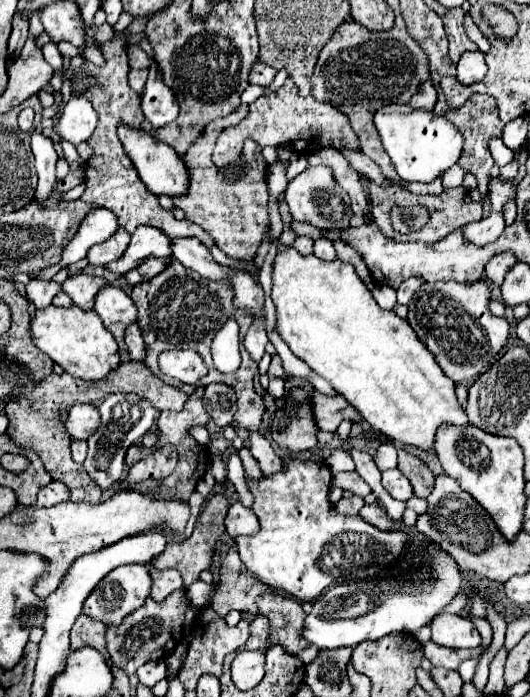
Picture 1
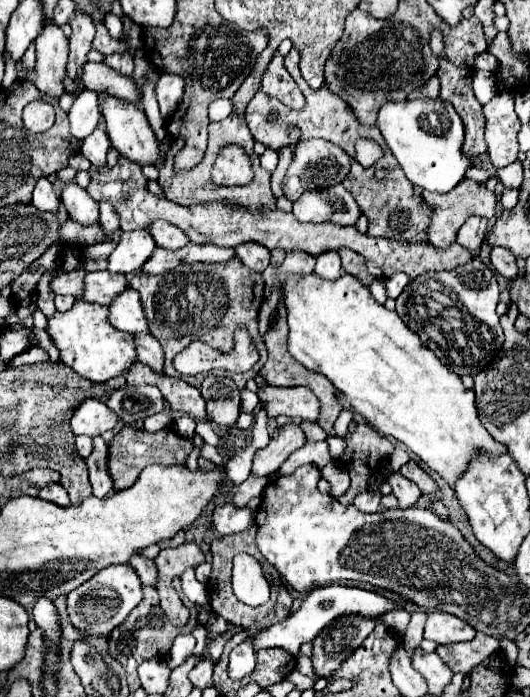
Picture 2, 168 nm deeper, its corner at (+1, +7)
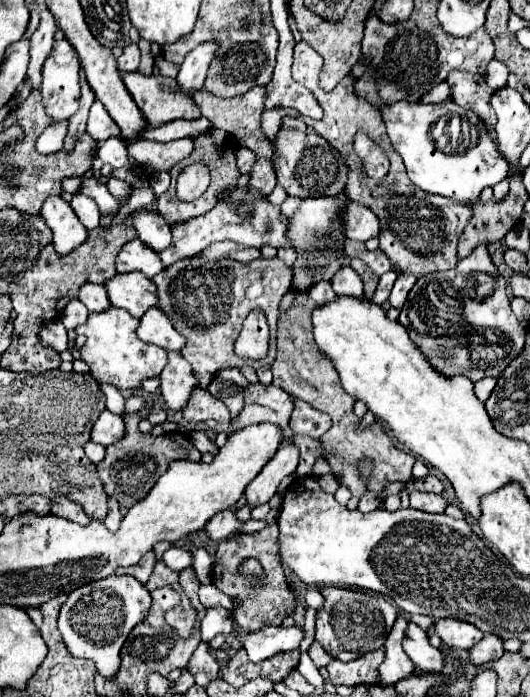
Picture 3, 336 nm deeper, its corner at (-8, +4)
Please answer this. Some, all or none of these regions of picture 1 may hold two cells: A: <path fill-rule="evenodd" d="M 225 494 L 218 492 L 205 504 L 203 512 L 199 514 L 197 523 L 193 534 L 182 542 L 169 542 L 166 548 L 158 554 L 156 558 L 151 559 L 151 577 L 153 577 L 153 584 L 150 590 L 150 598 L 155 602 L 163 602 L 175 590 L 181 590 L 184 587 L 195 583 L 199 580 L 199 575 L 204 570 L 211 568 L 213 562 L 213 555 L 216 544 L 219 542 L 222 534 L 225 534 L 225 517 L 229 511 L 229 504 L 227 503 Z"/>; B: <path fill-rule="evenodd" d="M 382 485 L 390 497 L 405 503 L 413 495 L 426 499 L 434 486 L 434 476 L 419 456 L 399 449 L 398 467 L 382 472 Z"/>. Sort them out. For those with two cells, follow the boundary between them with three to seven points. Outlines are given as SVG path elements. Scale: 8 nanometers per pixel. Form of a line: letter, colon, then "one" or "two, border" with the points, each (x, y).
A: two, border (152, 567), (157, 569), (164, 569), (166, 567), (176, 568), (184, 586)
B: two, border (398, 467), (408, 479), (414, 494)

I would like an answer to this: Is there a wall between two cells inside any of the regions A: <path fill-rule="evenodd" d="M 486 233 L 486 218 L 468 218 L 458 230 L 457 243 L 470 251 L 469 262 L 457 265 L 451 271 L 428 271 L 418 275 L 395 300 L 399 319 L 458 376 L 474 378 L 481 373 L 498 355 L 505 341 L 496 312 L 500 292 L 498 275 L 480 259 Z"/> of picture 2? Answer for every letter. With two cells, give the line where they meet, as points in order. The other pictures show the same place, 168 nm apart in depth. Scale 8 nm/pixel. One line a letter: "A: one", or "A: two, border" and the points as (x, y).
A: one

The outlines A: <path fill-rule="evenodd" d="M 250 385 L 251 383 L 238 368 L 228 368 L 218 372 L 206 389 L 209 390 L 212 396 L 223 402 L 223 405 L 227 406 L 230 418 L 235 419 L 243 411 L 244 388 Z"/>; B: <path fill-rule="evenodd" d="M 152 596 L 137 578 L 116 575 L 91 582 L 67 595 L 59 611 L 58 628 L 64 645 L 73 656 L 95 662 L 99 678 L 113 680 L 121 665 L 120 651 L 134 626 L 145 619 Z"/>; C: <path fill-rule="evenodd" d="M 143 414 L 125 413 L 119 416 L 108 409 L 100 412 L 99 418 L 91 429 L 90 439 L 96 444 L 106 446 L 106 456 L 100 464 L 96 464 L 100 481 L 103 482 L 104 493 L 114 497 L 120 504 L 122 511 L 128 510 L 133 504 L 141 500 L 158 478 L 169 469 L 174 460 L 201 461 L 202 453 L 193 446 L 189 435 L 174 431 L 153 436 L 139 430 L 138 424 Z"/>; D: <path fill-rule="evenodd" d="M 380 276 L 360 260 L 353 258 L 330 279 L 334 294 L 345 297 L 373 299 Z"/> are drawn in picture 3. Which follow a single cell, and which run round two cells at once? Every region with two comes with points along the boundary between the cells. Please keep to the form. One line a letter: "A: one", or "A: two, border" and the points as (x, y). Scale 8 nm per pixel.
A: two, border (216, 377), (234, 381), (243, 389)
B: one
C: two, border (123, 416), (124, 433), (116, 441), (106, 446)
D: two, border (346, 262), (359, 276), (364, 297)

